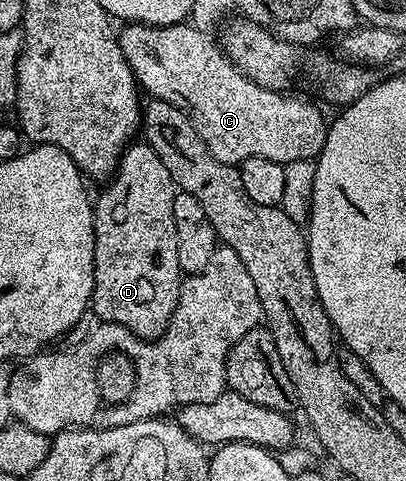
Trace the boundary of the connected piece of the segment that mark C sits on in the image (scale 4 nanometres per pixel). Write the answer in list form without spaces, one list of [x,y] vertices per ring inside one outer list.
[[[143,22],[121,28],[118,43],[139,87],[150,98],[164,100],[188,115],[216,160],[230,166],[249,158],[285,164],[317,159],[324,148],[328,118],[302,98],[285,98],[285,93],[256,84],[226,57],[205,29],[193,24],[146,26]]]

